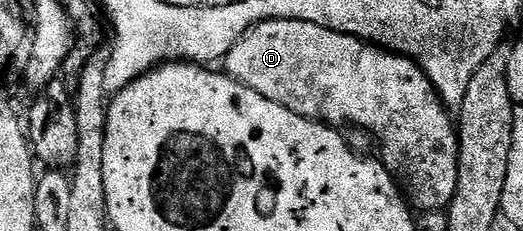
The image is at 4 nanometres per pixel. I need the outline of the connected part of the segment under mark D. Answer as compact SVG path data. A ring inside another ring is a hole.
M268 19L256 23L234 41L225 55L223 67L231 78L255 89L255 93L263 93L263 97L291 109L291 113L326 125L354 123L370 131L381 146L380 162L392 173L406 200L418 212L445 211L455 197L459 181L459 145L455 119L450 108L441 102L441 96L433 88L433 82L426 77L425 70L413 60L365 43L354 35L344 35L314 23Z

